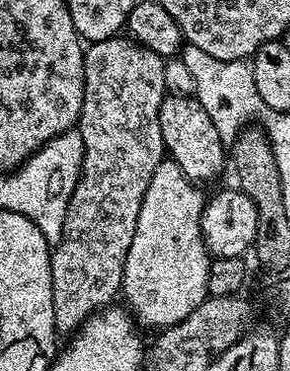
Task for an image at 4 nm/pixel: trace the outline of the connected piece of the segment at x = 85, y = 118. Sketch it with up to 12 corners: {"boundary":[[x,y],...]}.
{"boundary":[[85,49],[84,167],[52,250],[54,320],[121,293],[166,158],[165,59]]}

